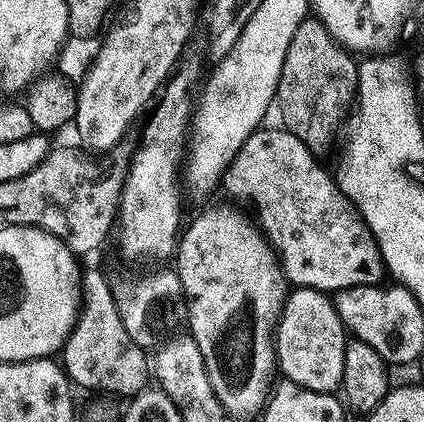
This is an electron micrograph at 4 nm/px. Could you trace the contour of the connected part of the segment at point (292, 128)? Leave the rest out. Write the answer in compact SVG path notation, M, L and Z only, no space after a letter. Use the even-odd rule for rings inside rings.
M308 17L303 20L301 25L297 25L297 33L293 33L293 41L289 41L289 49L285 53L285 61L281 69L281 77L279 78L279 87L275 91L275 98L277 100L277 111L279 107L279 115L283 118L282 126L287 129L289 133L293 133L294 137L305 143L305 148L312 151L318 157L323 157L327 150L335 143L335 138L339 135L339 126L343 123L343 118L347 115L347 110L354 108L357 103L357 96L359 93L359 80L361 78L361 67L357 62L356 56L348 51L346 47L342 47L338 41L329 33L329 29L325 29L325 25L321 25L321 21L314 17Z

